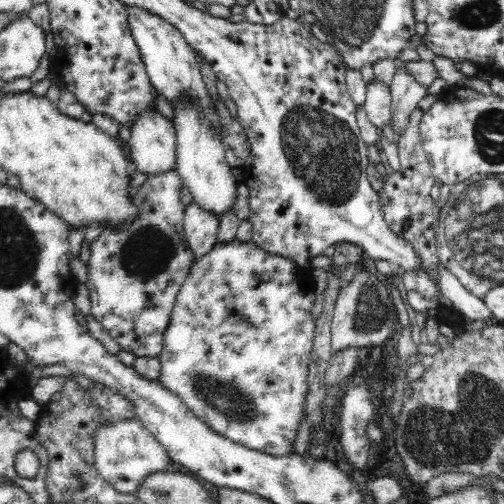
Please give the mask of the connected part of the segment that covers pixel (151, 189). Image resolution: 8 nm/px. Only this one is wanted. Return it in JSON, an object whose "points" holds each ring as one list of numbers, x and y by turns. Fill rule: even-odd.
{"points":[[175,167,146,175,136,192,129,194,137,208,134,218,116,230,106,221,100,236,89,242,90,257,85,262,89,313,122,350,135,356,160,354,175,296,196,259,183,230,182,185]]}

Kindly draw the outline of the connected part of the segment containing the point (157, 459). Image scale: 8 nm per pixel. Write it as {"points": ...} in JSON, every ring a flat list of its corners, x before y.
{"points":[[120,419,98,426,94,432,94,467,98,475,122,493,135,494,137,486,150,472,164,472,174,467,166,450,136,419]]}

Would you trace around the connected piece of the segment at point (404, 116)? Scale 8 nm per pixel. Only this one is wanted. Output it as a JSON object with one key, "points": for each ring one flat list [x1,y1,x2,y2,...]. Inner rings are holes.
{"points":[[399,61,389,86,392,94,392,127,397,135,409,119,413,108,428,94,428,88,416,81,414,75,404,66,406,62]]}

